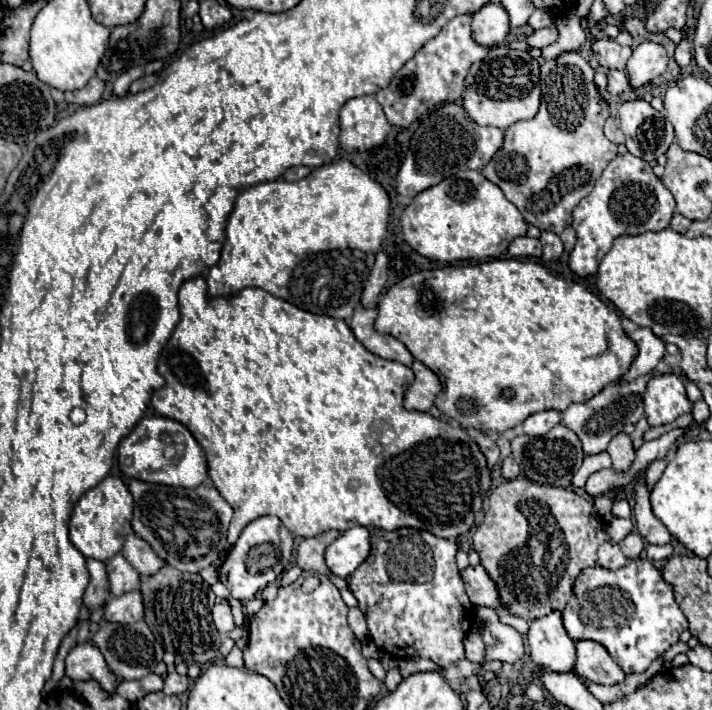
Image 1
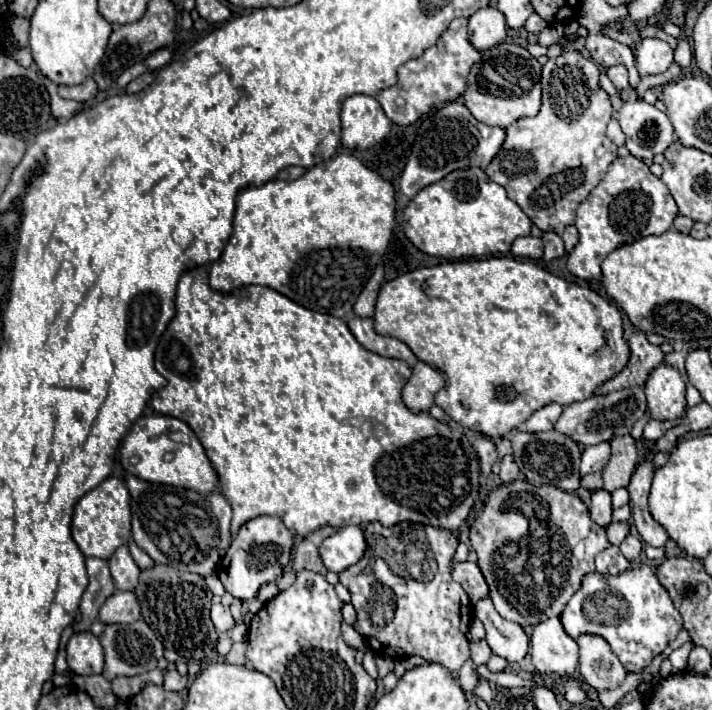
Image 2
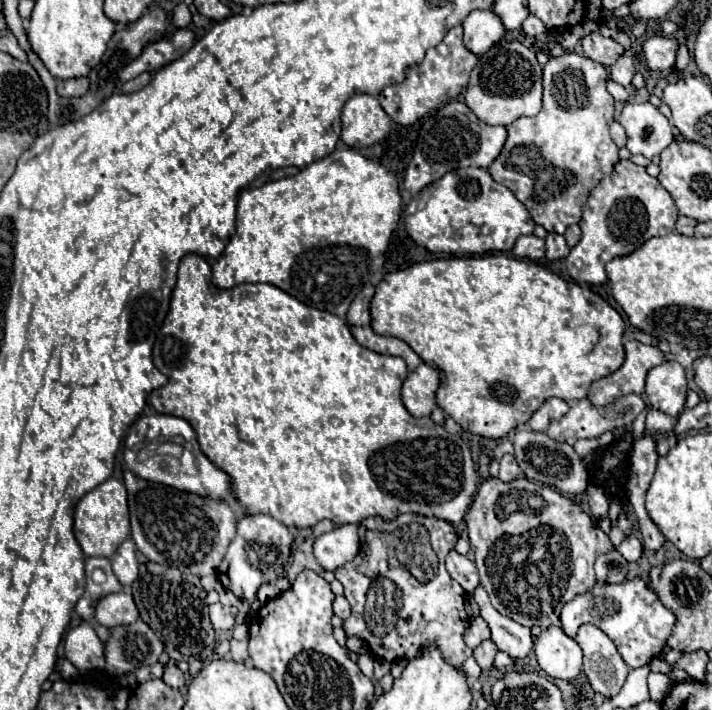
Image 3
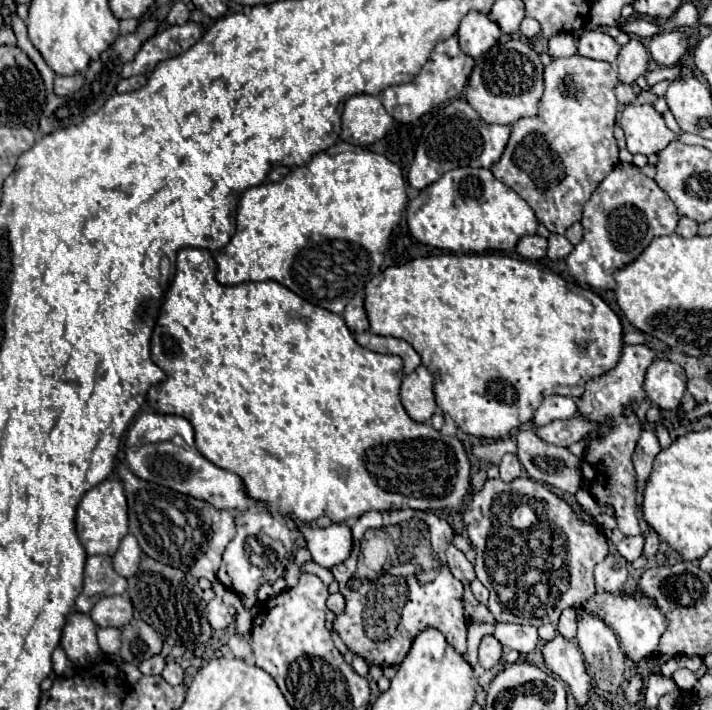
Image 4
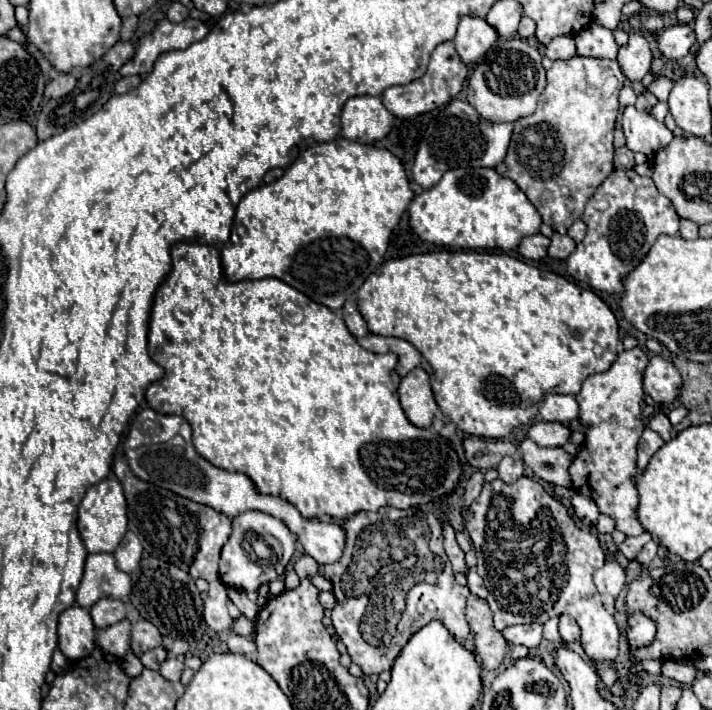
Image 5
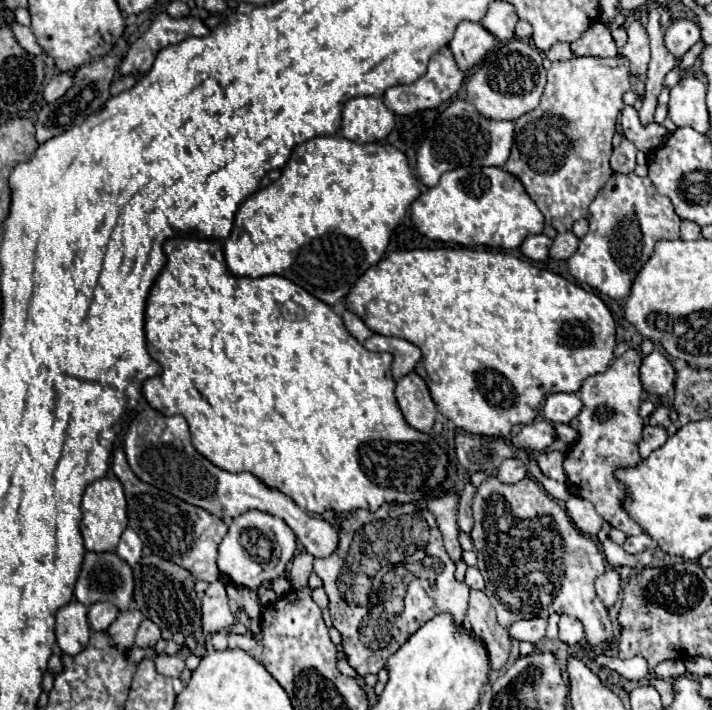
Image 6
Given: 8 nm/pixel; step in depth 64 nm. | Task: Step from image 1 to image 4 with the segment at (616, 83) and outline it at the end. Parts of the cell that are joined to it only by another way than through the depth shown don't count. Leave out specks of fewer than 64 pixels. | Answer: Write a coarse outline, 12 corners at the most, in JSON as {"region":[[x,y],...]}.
{"region":[[630,38],[618,54],[618,80],[632,84],[648,70],[648,50]]}

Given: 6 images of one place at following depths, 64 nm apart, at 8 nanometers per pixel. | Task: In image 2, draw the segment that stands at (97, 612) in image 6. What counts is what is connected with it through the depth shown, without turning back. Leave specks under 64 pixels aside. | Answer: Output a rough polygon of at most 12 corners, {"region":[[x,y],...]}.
{"region":[[116,592],[100,608],[104,624],[140,618],[134,592]]}

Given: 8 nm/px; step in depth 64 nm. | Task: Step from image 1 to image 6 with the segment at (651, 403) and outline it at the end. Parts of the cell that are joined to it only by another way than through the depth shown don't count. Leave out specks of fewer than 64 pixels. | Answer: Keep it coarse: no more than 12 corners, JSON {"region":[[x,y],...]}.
{"region":[[662,352],[644,356],[640,380],[648,394],[668,396],[676,372]]}

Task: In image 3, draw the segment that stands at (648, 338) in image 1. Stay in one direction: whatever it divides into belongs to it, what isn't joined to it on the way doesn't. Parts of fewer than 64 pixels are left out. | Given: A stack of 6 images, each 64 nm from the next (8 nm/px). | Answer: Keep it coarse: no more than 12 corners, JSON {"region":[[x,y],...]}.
{"region":[[634,338],[624,342],[626,360],[596,380],[588,400],[596,406],[616,396],[644,394],[650,368],[664,362],[660,348]]}

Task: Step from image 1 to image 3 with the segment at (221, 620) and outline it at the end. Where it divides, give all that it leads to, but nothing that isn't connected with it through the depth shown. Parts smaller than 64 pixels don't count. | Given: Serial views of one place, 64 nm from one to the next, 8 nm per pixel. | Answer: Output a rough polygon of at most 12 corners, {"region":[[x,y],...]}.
{"region":[[222,604],[210,606],[216,632],[232,630],[232,612]]}

